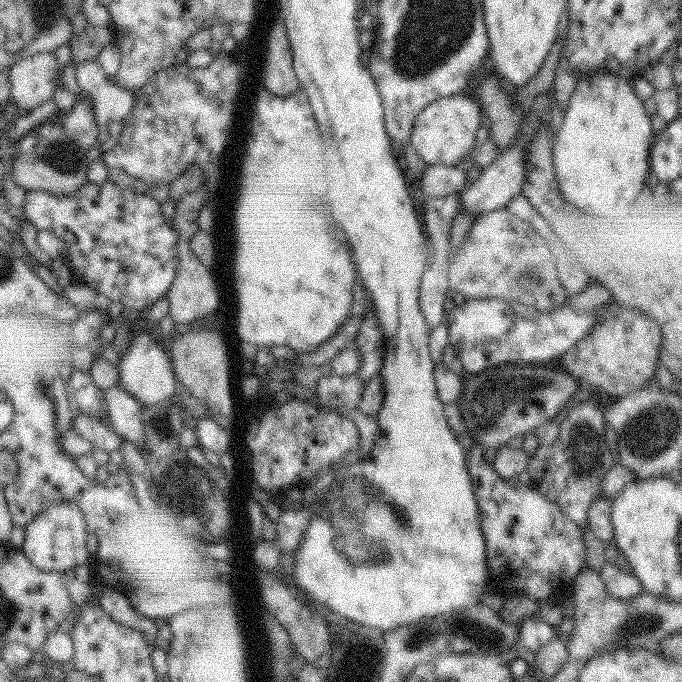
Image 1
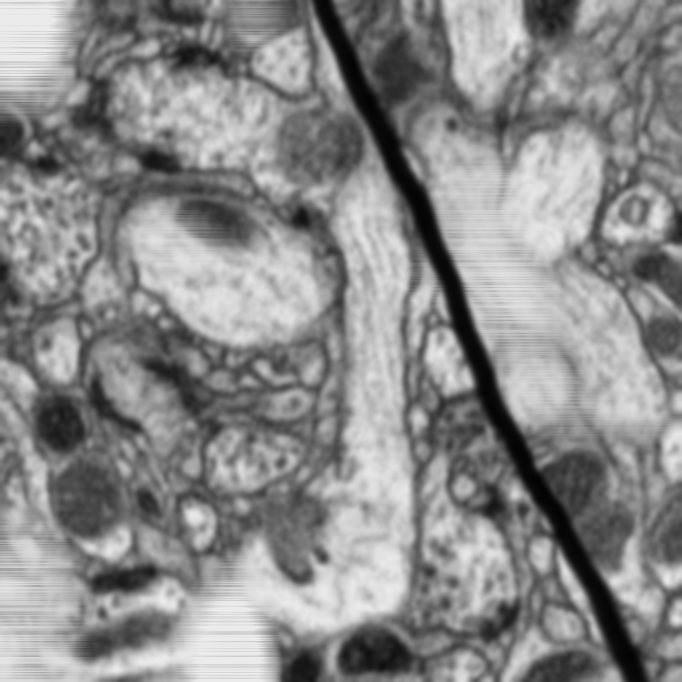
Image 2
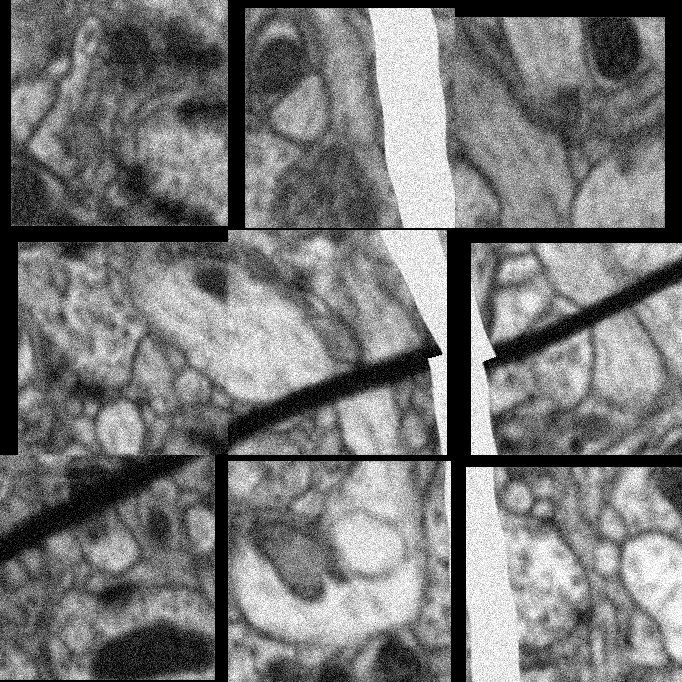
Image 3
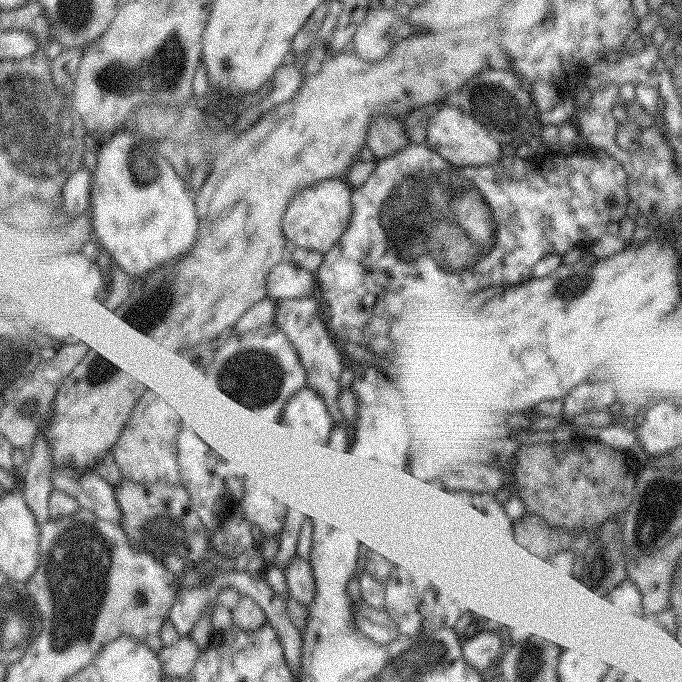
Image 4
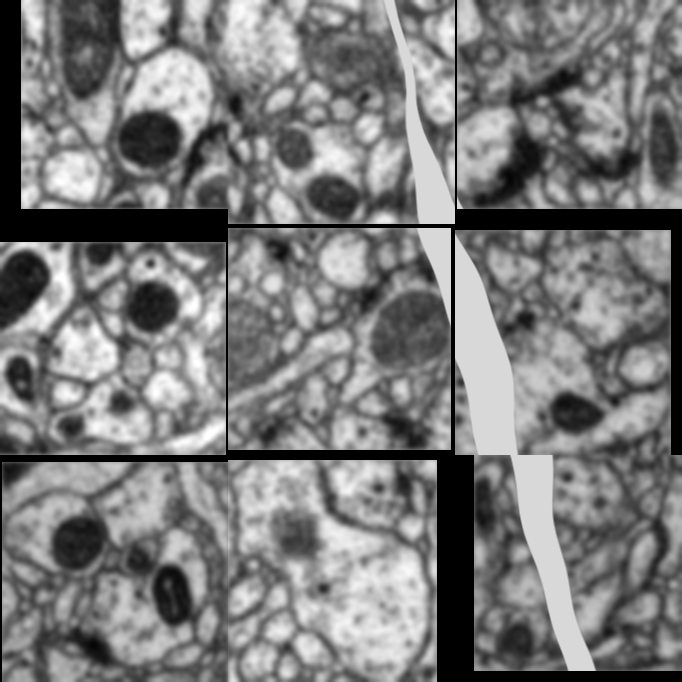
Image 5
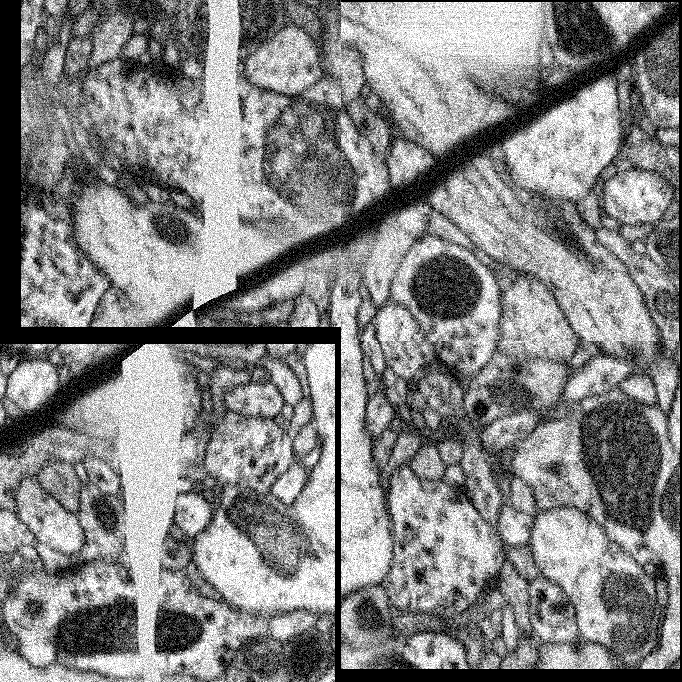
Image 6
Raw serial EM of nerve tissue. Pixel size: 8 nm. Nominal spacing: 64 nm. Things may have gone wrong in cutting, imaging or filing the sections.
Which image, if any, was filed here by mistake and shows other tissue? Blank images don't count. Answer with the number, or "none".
5

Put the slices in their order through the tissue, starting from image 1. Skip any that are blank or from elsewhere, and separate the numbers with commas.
1, 2, 3, 6, 4

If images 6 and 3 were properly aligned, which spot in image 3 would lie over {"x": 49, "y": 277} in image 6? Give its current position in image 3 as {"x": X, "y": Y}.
{"x": 87, "y": 325}

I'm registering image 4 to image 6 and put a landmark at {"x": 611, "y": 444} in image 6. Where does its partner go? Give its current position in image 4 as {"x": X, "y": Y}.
{"x": 89, "y": 568}

